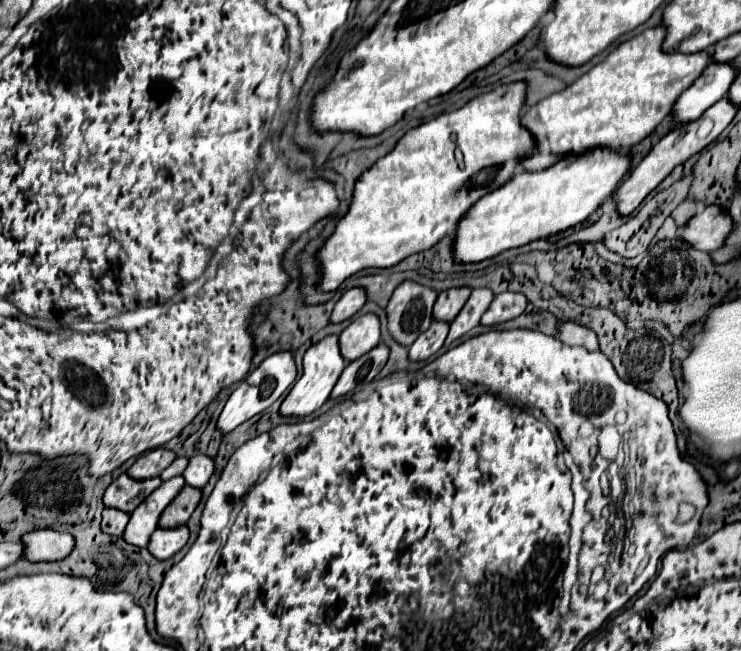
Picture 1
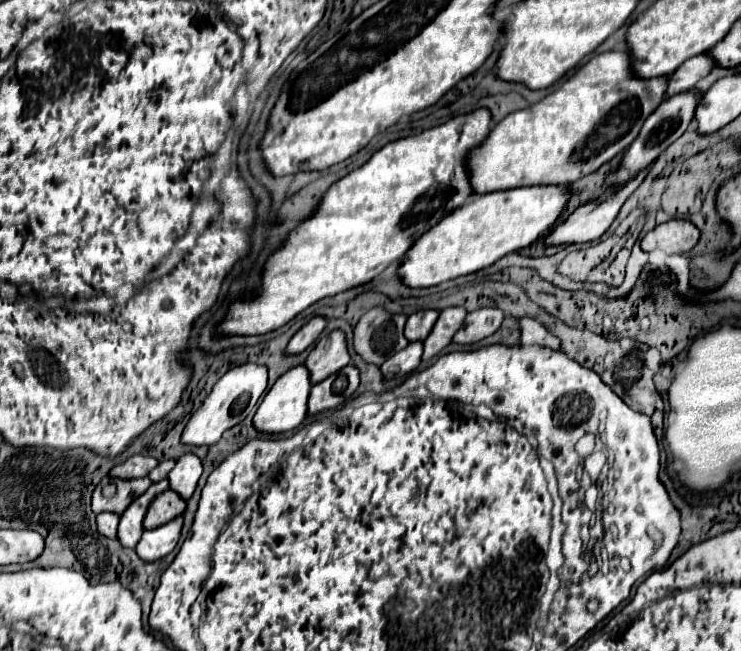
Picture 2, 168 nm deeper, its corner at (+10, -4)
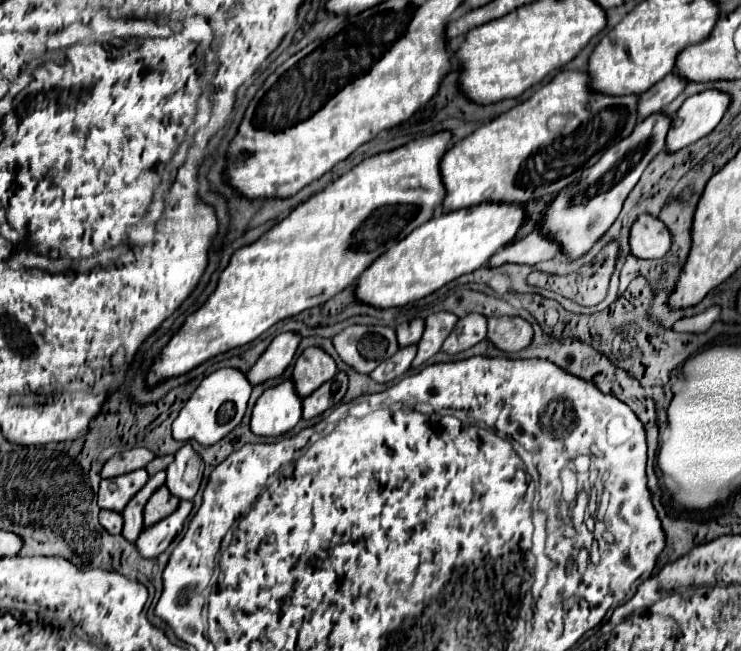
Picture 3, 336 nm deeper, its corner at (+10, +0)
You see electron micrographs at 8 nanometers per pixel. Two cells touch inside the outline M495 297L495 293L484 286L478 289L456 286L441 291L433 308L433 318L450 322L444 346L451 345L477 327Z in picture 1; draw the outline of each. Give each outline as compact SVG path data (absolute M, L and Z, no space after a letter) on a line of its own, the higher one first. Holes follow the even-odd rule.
M465 286L451 287L447 291L441 291L433 308L434 320L450 322L455 319L469 300L471 292L473 289Z
M481 286L478 289L473 289L459 315L450 321L449 335L447 335L444 346L451 345L460 337L468 334L471 329L477 327L495 297L495 293L490 288Z

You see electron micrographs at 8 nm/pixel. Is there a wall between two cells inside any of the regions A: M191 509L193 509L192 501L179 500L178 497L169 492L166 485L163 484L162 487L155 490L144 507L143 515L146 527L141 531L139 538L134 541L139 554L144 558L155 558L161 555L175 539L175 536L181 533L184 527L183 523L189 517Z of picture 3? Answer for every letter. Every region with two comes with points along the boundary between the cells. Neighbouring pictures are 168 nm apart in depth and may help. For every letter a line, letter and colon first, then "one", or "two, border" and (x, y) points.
A: two, border (180, 500), (172, 512), (159, 521), (146, 526)

